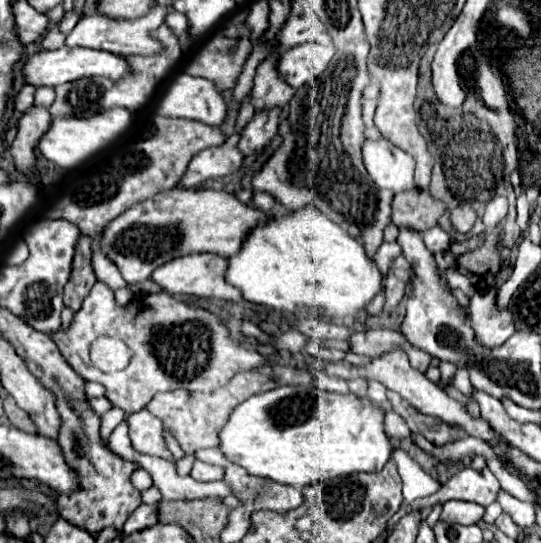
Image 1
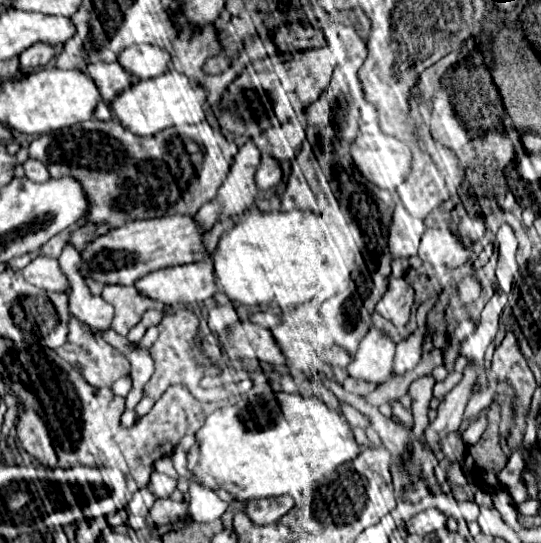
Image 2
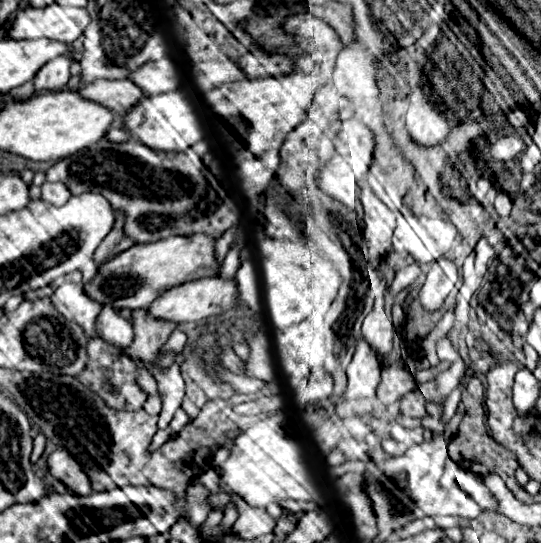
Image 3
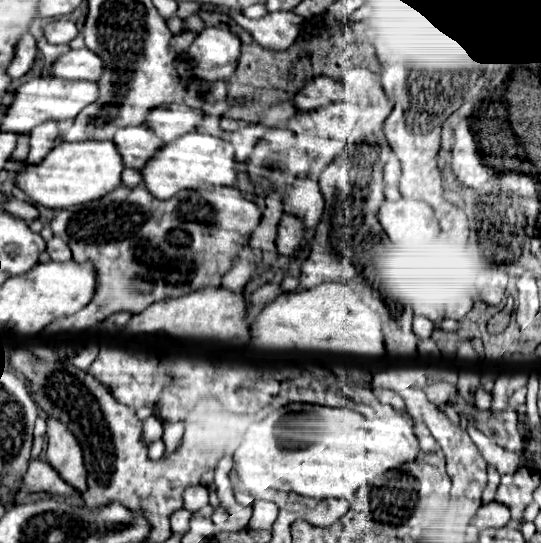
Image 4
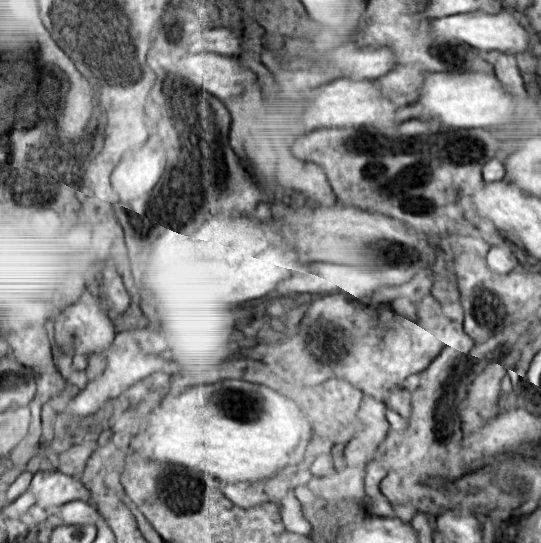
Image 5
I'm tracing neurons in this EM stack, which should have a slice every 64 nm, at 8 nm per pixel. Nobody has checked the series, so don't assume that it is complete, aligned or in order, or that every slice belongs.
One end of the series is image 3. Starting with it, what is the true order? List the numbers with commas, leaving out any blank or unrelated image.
3, 2, 4, 5, 1

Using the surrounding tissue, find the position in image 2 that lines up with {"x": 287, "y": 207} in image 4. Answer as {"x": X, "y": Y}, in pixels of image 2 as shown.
{"x": 267, "y": 139}

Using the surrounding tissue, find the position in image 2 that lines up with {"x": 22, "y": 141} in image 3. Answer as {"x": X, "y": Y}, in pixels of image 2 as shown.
{"x": 7, "y": 113}

